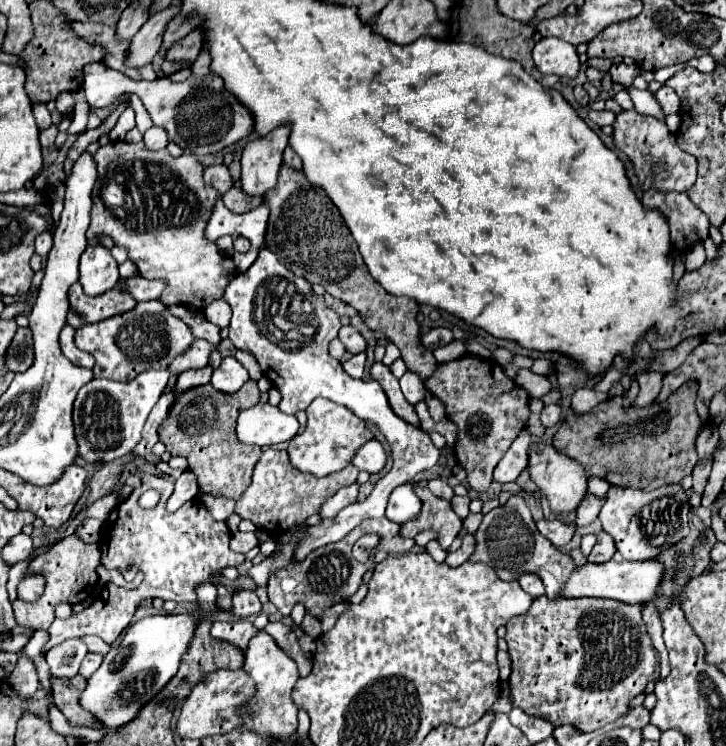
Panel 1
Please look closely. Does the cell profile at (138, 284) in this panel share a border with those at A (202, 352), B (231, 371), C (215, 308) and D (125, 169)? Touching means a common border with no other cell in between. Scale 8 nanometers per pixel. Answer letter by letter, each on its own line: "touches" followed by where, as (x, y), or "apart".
A: apart
B: apart
C: apart
D: touches (155, 279)

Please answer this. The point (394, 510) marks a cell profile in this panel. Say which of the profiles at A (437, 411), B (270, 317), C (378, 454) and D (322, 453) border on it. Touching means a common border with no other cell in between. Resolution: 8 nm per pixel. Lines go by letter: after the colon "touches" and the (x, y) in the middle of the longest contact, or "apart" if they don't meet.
A: apart
B: touches (390, 493)
C: apart
D: apart

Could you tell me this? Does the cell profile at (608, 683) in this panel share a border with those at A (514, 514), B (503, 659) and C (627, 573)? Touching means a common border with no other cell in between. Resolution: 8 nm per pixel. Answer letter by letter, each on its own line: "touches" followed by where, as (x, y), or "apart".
A: touches (551, 598)
B: touches (510, 665)
C: touches (602, 598)

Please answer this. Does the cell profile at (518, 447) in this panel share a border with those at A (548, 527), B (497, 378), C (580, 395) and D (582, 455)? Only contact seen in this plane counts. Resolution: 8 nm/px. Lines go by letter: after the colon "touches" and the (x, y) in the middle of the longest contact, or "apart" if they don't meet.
A: apart
B: touches (505, 452)
C: apart
D: apart

